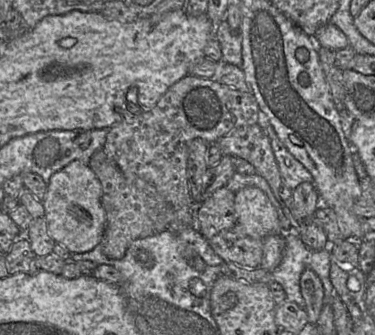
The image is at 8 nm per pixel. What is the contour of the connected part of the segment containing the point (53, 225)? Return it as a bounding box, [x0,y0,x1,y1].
[43,160,106,254]

